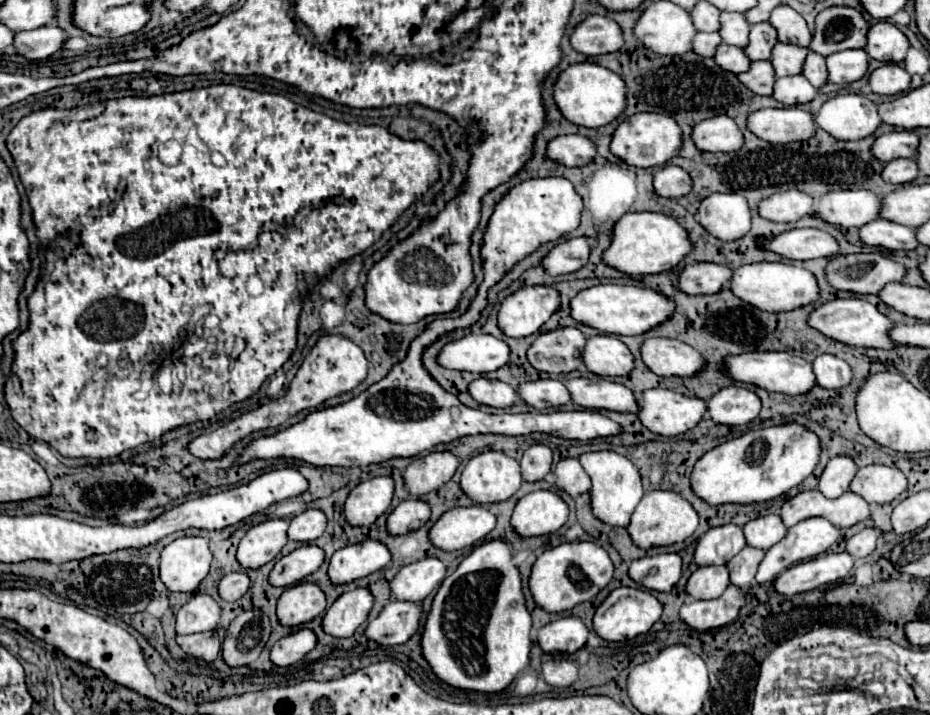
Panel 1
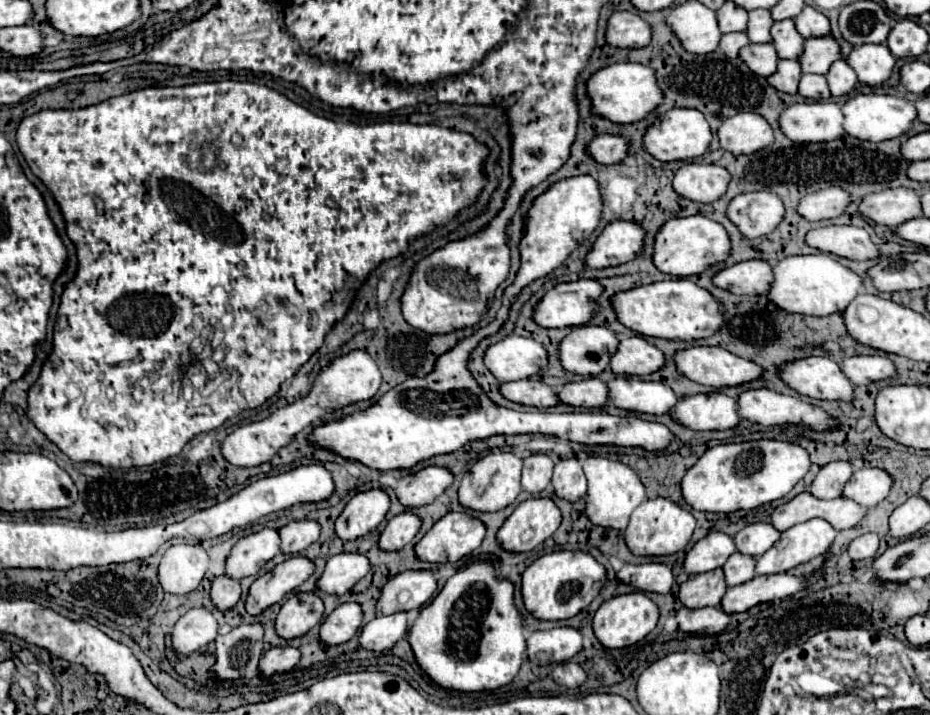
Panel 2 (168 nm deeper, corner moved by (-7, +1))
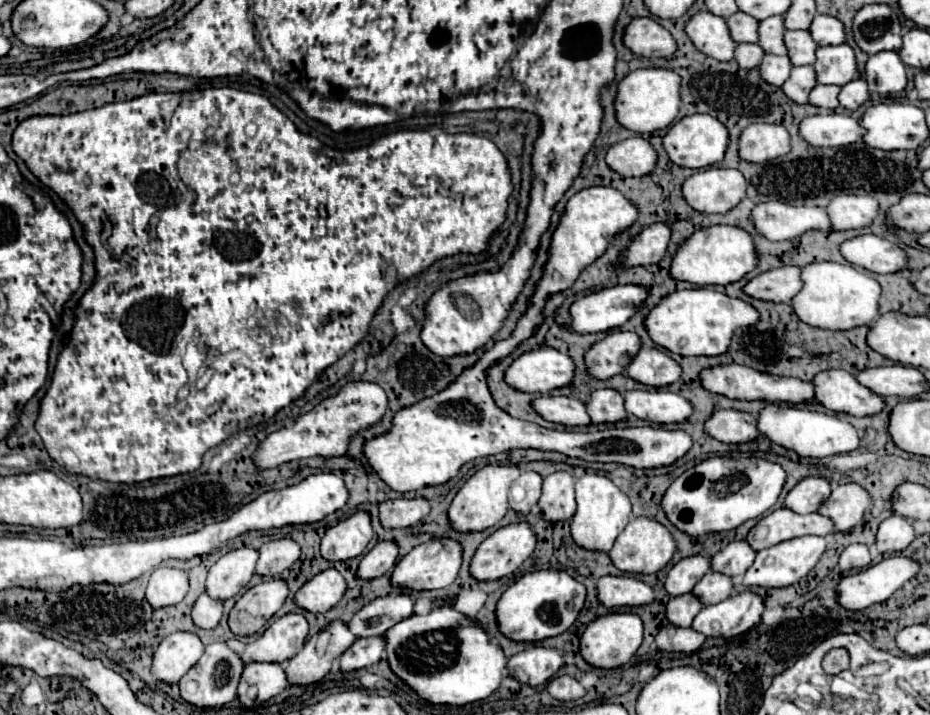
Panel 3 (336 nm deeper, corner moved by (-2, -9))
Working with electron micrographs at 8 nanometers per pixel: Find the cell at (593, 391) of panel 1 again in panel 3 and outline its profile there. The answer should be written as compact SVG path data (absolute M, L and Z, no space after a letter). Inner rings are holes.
M628 391L624 399L628 413L660 425L686 421L694 413L692 403L672 391Z

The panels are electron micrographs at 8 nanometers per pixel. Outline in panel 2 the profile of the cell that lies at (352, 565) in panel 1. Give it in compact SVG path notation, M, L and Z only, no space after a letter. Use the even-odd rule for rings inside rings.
M339 553L333 555L319 579L319 589L333 595L347 593L361 577L371 569L371 563L361 553Z

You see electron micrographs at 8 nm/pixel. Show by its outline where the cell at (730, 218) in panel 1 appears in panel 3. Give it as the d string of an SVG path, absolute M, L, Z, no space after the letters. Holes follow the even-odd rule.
M778 201L760 203L752 211L752 223L770 241L794 239L812 229L834 231L824 207L792 207Z

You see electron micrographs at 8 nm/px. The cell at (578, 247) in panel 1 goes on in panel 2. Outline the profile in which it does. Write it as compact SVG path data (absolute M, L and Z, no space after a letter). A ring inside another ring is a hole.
M629 221L609 223L595 239L593 247L587 251L585 267L605 269L631 261L641 251L643 233L645 231L637 223Z

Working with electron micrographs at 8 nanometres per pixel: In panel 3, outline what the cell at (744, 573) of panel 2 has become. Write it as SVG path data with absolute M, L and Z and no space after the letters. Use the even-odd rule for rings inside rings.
M708 571L692 589L692 595L702 603L702 605L714 605L720 603L724 599L728 599L732 595L732 579L722 575L722 573L714 573Z

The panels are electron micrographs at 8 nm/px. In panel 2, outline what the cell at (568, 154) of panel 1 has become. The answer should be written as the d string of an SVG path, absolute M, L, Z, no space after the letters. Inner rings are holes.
M595 135L585 151L597 161L597 163L603 163L603 165L613 165L613 163L619 163L621 159L627 157L627 143L623 137L619 135Z

